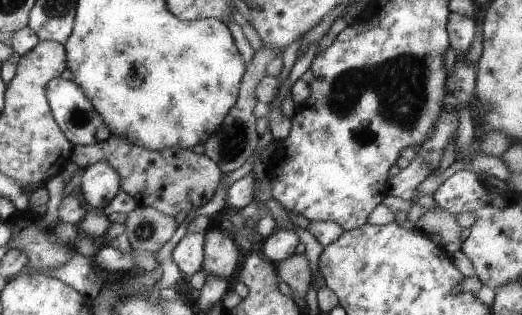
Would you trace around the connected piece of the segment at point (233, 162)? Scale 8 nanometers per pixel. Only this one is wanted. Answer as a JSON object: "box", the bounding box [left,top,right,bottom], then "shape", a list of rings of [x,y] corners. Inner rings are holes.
{"box":[202,46,281,174],"shape":[[[261,46],[261,49],[254,53],[251,62],[245,66],[234,106],[229,108],[223,121],[202,143],[204,155],[206,155],[217,168],[219,168],[219,171],[222,174],[234,171],[241,167],[247,158],[252,156],[254,149],[256,148],[256,143],[258,142],[259,137],[254,130],[256,118],[253,116],[253,108],[257,102],[254,96],[254,88],[265,76],[265,66],[276,56],[277,53],[281,53],[281,51],[271,51],[265,46]]]}

